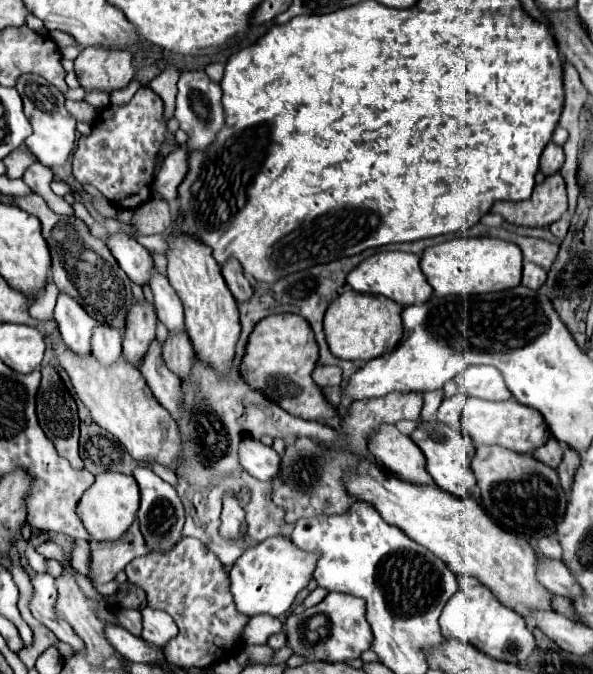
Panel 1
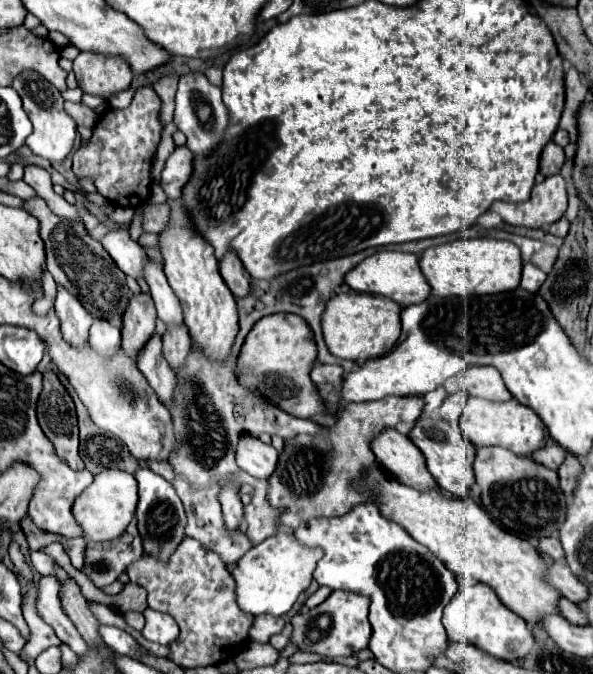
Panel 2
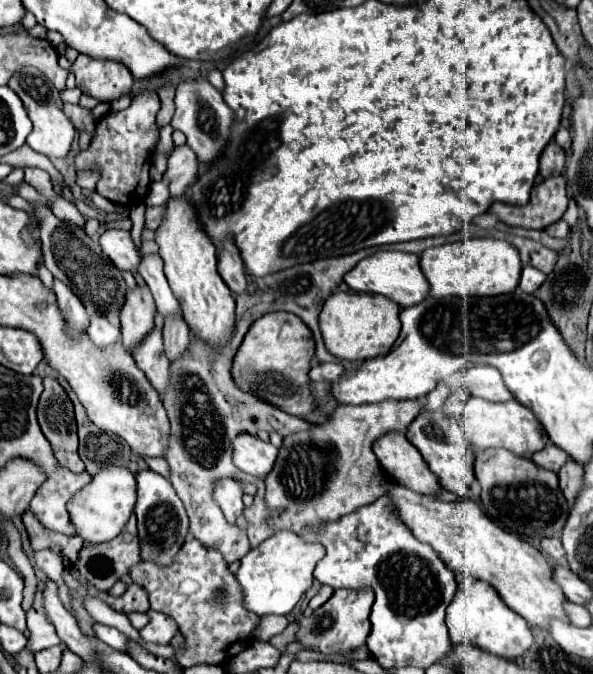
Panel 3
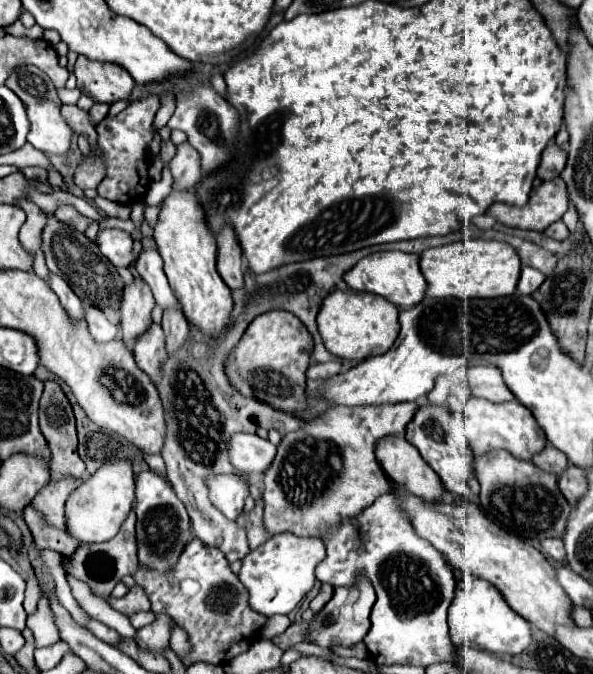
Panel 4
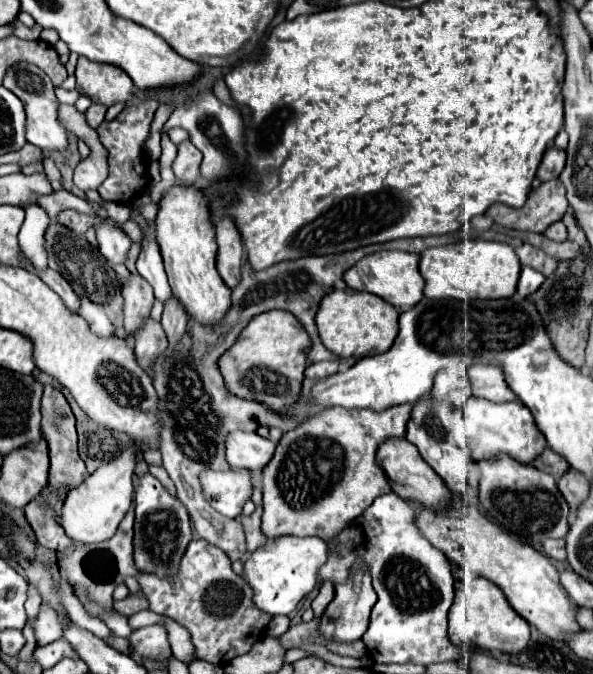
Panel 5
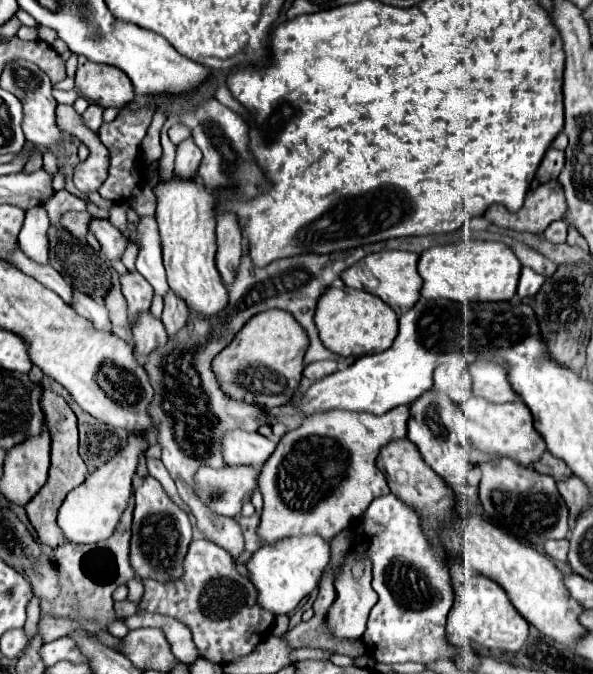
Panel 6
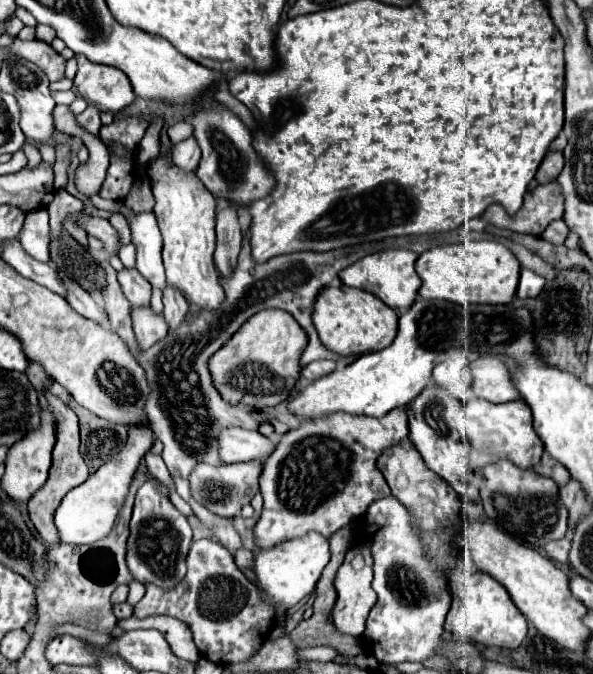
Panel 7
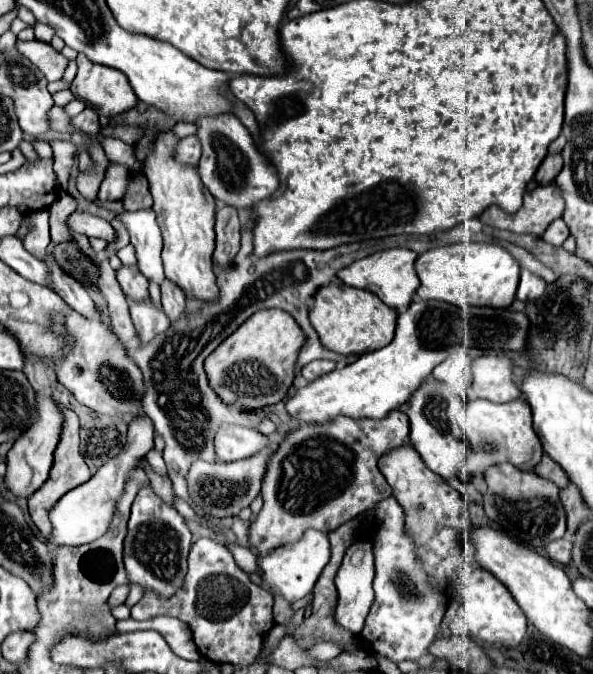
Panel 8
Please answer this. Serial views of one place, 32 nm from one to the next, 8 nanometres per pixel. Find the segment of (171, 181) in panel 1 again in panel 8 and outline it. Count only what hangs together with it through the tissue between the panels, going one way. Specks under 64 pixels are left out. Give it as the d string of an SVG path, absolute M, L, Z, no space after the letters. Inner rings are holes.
M186 136L180 140L178 148L176 148L176 158L184 164L192 164L196 166L198 160L202 156L202 148L200 148L200 140L198 136Z

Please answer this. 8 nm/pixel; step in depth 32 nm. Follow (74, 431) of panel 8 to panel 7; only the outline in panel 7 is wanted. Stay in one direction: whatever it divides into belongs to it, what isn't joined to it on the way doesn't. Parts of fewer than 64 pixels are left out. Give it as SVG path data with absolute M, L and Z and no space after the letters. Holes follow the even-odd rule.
M48 394L48 402L50 402L50 408L52 408L54 416L58 418L58 432L56 432L58 438L56 438L56 448L54 448L54 452L52 452L50 476L48 476L46 484L28 500L28 514L30 514L30 520L34 522L36 530L40 532L42 540L44 540L46 544L52 544L52 546L54 546L54 544L58 544L58 540L56 540L56 526L52 524L52 512L56 510L56 506L60 504L60 500L62 500L72 488L76 488L76 486L80 486L82 482L88 480L90 472L88 472L88 466L86 466L84 458L82 458L80 452L78 452L78 444L80 444L80 440L78 440L78 416L76 416L62 400L58 400L58 398L52 396L52 394Z

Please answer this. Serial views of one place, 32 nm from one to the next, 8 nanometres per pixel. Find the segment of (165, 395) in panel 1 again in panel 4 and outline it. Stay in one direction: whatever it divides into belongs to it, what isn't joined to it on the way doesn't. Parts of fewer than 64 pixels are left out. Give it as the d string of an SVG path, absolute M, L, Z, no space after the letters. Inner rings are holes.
M154 322L134 342L136 364L152 378L154 384L156 384L156 380L160 380L160 366L166 360L166 348L164 346L166 344L164 344L162 326L154 324Z

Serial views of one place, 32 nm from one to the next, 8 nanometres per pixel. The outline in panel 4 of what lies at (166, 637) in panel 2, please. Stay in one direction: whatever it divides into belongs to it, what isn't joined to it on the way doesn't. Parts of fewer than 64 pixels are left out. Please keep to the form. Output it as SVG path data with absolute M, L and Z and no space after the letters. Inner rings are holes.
M158 614L154 624L148 624L136 632L134 642L138 644L140 650L146 650L146 652L166 650L168 640L170 640L170 624L172 624L170 618Z

